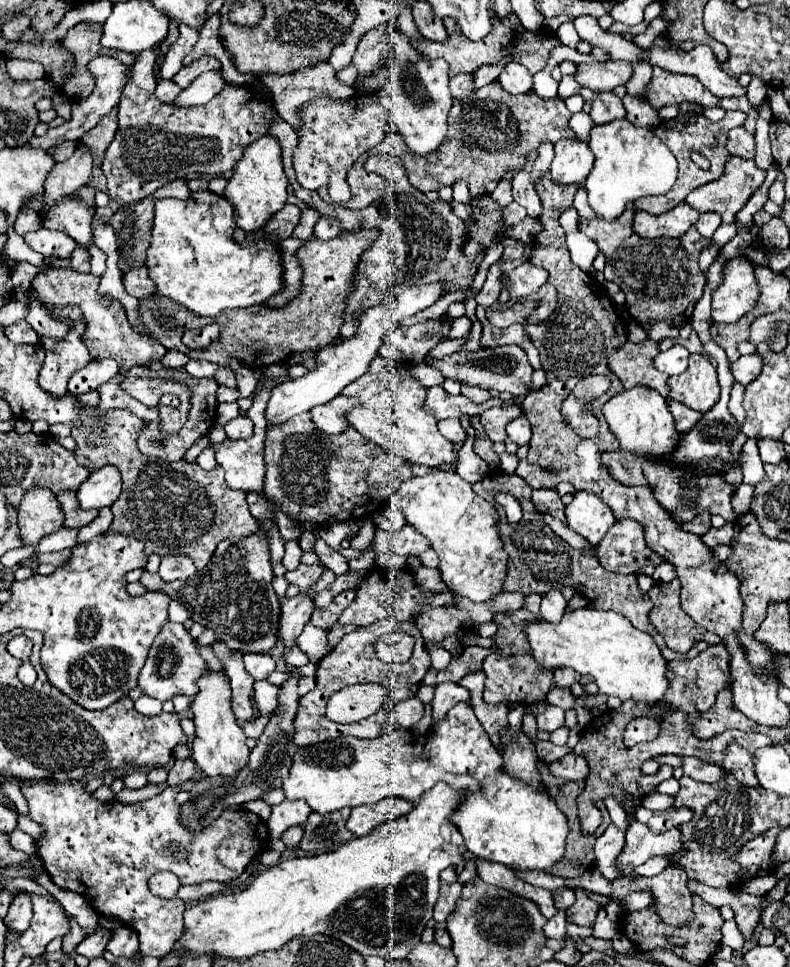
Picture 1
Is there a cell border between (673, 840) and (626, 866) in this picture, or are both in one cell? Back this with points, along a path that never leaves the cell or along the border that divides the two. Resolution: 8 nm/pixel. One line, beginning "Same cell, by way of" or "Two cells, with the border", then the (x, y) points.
Same cell, by way of (646, 846)

